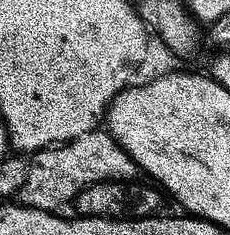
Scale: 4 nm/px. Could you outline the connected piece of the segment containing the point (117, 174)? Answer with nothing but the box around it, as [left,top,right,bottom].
[17,130,140,213]

